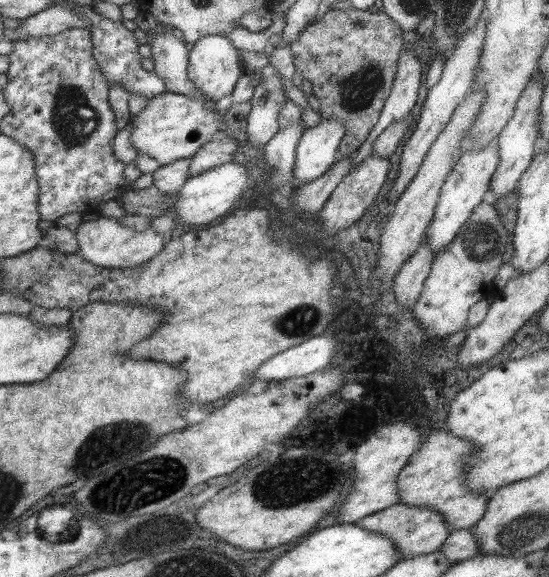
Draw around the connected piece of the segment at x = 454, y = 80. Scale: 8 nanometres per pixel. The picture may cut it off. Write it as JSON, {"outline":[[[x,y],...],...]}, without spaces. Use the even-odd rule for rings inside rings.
{"outline":[[[482,16],[476,23],[476,27],[470,29],[457,40],[456,47],[454,47],[451,54],[444,61],[442,74],[438,82],[426,91],[415,129],[413,129],[409,139],[404,143],[401,155],[399,155],[397,178],[386,197],[388,203],[396,201],[403,193],[404,188],[410,184],[410,181],[415,177],[417,170],[420,168],[424,155],[429,151],[437,136],[444,130],[446,123],[450,120],[453,112],[455,112],[455,108],[458,107],[469,93],[474,73],[478,68],[478,59],[480,58],[479,54],[482,48],[486,23],[487,21]]]}

